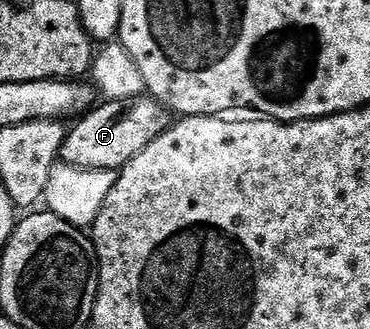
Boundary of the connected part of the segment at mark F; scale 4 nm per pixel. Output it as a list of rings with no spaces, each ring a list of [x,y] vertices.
[[[143,93],[136,99],[110,99],[103,107],[98,105],[87,111],[74,123],[78,123],[74,128],[71,126],[67,130],[60,152],[61,162],[83,167],[85,171],[118,171],[132,161],[136,153],[156,141],[156,137],[163,135],[171,122],[171,112],[157,99],[150,98],[149,94]]]

